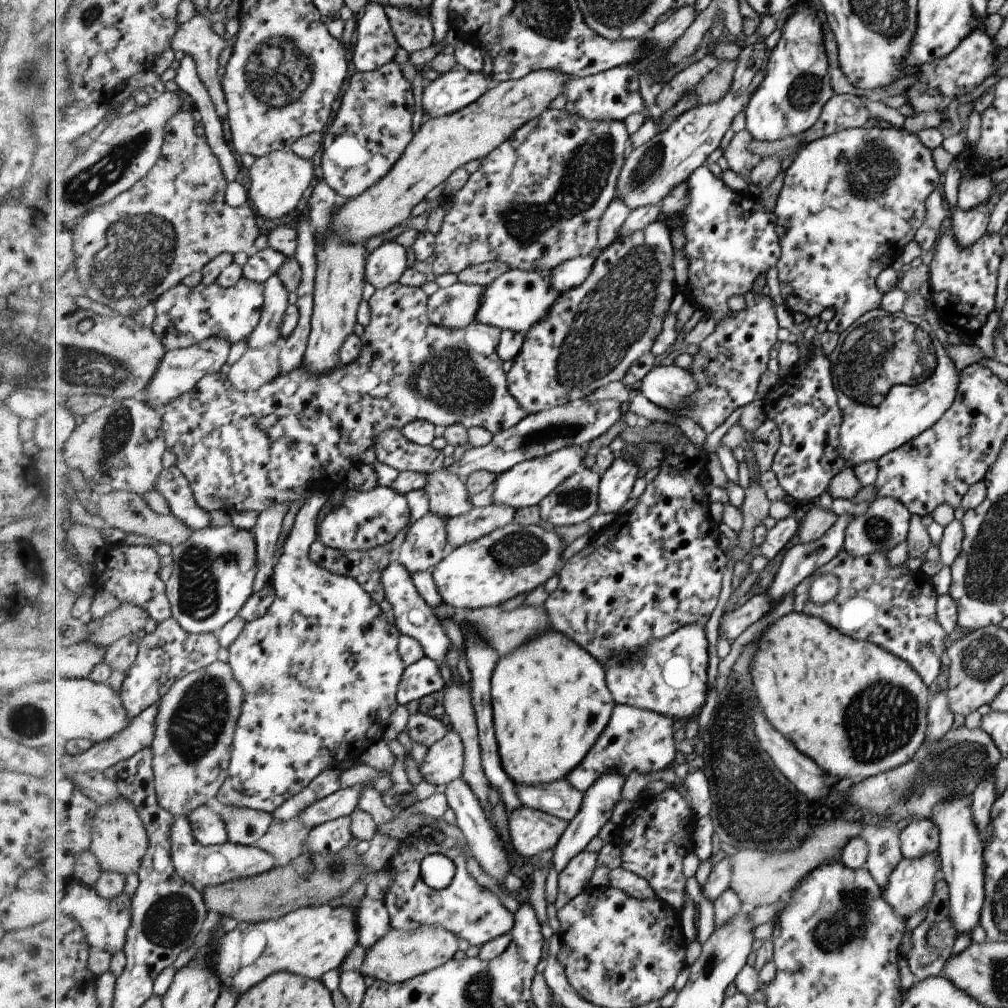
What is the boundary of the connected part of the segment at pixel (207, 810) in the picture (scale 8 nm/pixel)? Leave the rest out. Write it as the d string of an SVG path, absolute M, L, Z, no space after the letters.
M201 805L191 814L187 814L187 820L191 822L191 828L195 838L205 846L215 846L229 842L227 826L222 816L218 816L209 806Z

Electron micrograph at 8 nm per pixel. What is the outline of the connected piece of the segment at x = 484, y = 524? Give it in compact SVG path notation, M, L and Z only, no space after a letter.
M491 503L486 507L474 507L471 512L449 518L449 544L459 548L467 542L479 540L485 534L511 524L516 517L513 506Z

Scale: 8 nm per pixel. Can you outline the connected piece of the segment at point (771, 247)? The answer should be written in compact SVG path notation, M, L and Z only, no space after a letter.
M709 166L697 169L688 182L691 202L681 214L681 218L685 218L681 222L687 238L683 252L689 260L689 282L684 296L695 309L703 309L719 324L732 312L729 298L744 296L753 290L757 278L780 261L782 248L780 234L777 234L777 214L765 210L759 197L731 190Z

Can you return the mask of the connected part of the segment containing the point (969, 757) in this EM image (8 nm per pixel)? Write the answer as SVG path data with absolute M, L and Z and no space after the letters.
M959 726L957 730L949 729L947 734L943 734L941 740L937 740L929 746L921 743L913 754L913 758L909 762L905 762L903 766L897 766L889 772L882 772L877 776L856 781L849 788L848 797L844 801L850 801L850 804L867 810L873 817L877 814L885 816L891 822L891 825L895 825L901 820L910 823L911 821L929 819L933 804L947 800L947 798L953 798L953 796L970 796L974 786L977 786L977 782L981 782L989 772L994 772L995 765L1001 758L997 747L986 732L983 732L980 728L969 730L964 726Z

